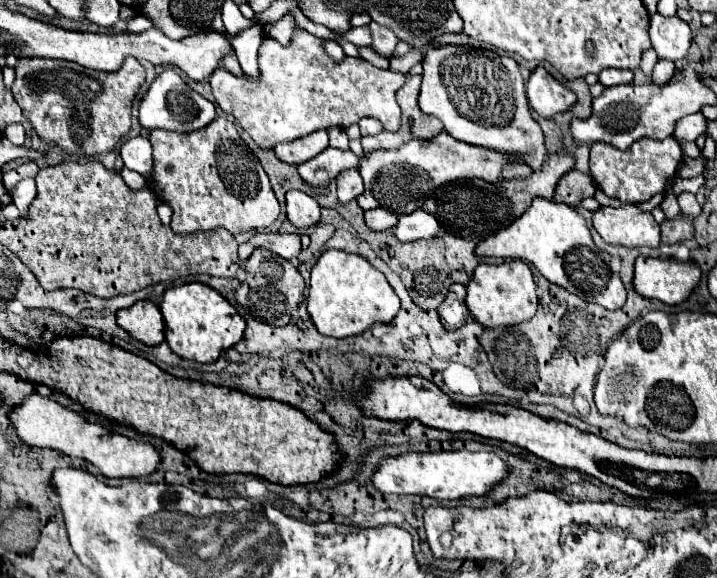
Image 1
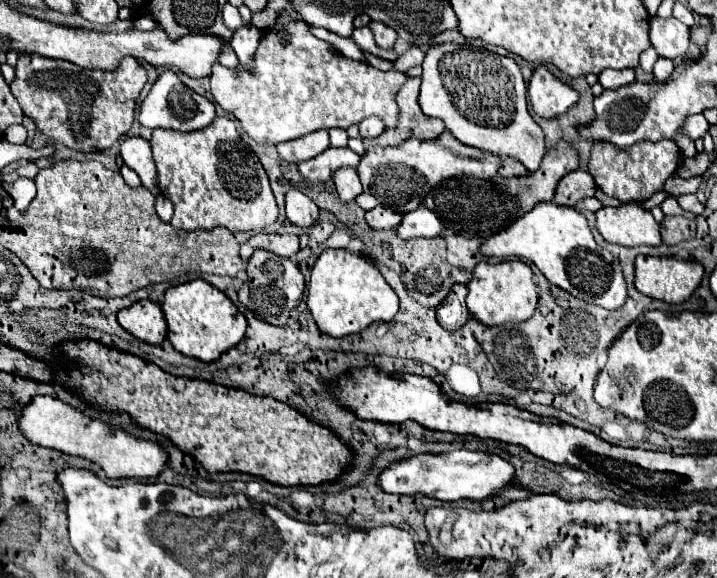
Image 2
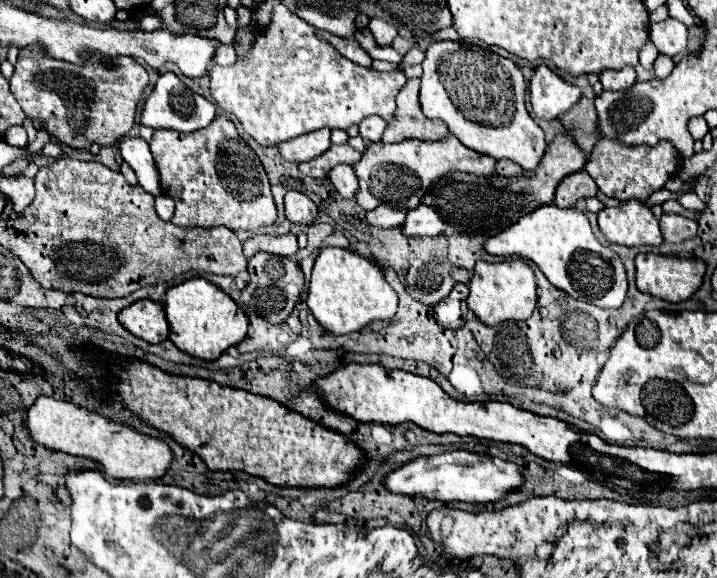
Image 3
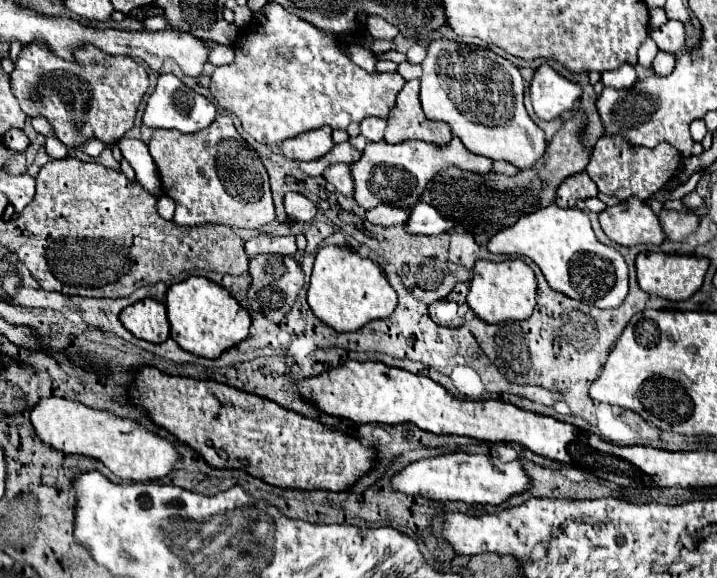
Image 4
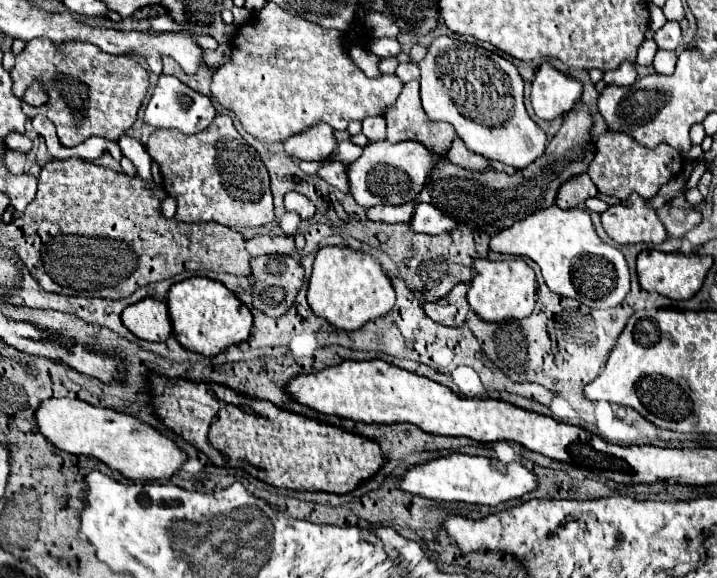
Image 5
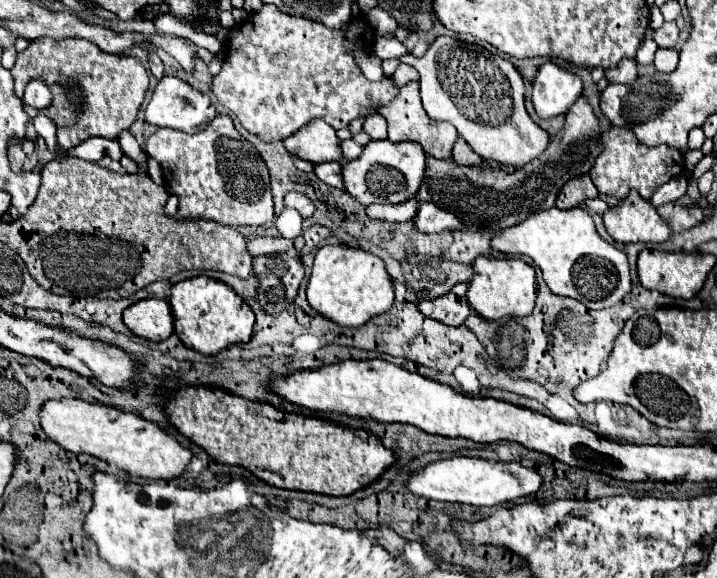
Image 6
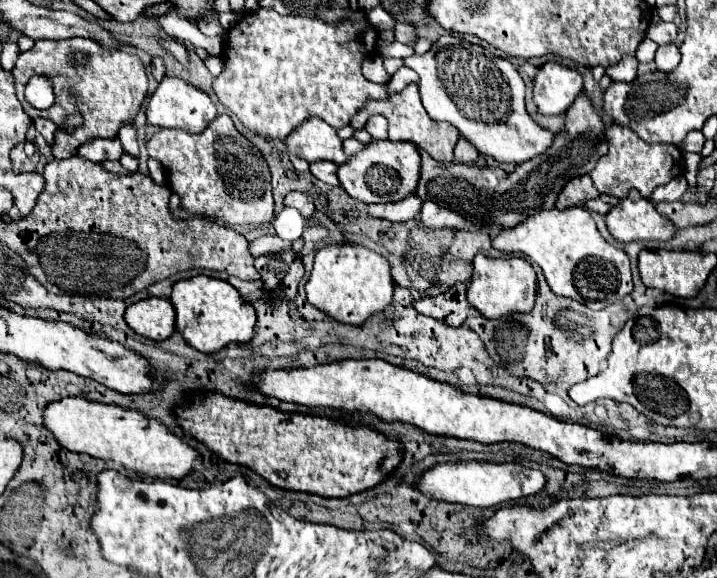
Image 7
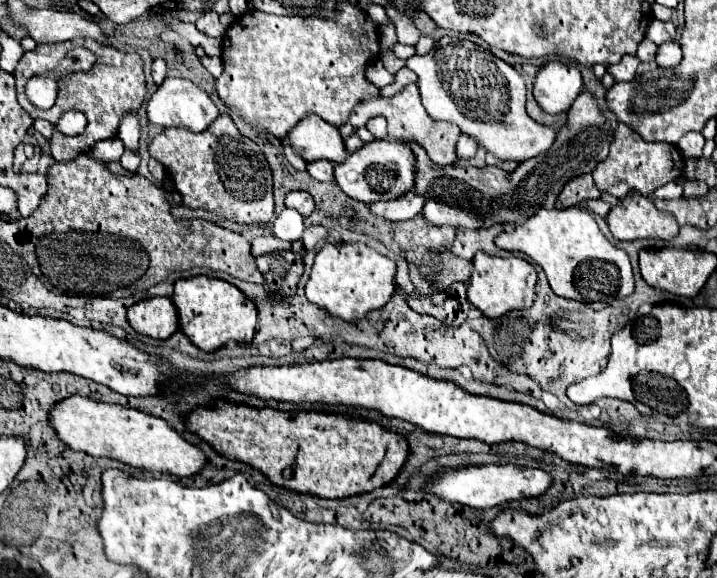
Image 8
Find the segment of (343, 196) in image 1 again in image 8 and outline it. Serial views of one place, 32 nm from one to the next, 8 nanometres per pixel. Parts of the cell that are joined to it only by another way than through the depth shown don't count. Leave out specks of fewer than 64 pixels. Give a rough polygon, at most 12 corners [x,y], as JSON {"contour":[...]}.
{"contour":[[328,160],[306,162],[306,172],[320,182],[334,182]]}

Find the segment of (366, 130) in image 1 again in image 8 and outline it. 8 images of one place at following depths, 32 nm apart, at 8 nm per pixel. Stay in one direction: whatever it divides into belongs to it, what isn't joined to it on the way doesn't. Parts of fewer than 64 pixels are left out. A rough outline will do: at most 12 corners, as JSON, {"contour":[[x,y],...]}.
{"contour":[[384,116],[368,120],[368,128],[376,138],[388,138]]}

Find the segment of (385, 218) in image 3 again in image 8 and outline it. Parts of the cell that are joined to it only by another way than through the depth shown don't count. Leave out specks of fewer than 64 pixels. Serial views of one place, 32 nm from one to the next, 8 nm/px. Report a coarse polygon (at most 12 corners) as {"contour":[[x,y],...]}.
{"contour":[[414,190],[370,204],[390,220],[408,220],[422,212],[426,198]]}

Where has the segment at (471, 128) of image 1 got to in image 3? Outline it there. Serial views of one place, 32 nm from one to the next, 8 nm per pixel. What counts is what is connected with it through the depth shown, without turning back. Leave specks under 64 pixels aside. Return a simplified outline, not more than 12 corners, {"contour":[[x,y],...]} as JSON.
{"contour":[[432,42],[420,104],[470,150],[538,166],[512,60]]}

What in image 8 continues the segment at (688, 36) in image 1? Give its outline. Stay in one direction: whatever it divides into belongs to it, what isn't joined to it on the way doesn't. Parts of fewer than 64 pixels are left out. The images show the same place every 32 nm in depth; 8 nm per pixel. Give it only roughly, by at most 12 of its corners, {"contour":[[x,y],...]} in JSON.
{"contour":[[652,20],[646,36],[654,44],[676,38],[672,22]]}

